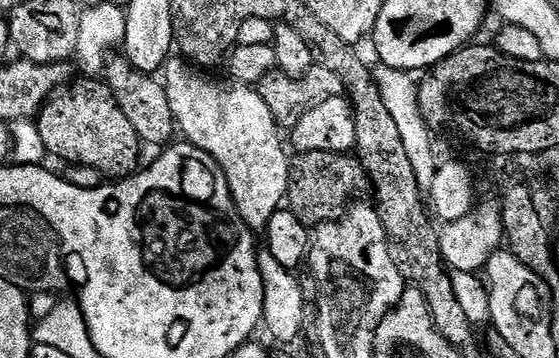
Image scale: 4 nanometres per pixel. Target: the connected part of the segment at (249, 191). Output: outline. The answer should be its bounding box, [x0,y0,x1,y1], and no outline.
[164,57,292,233]

